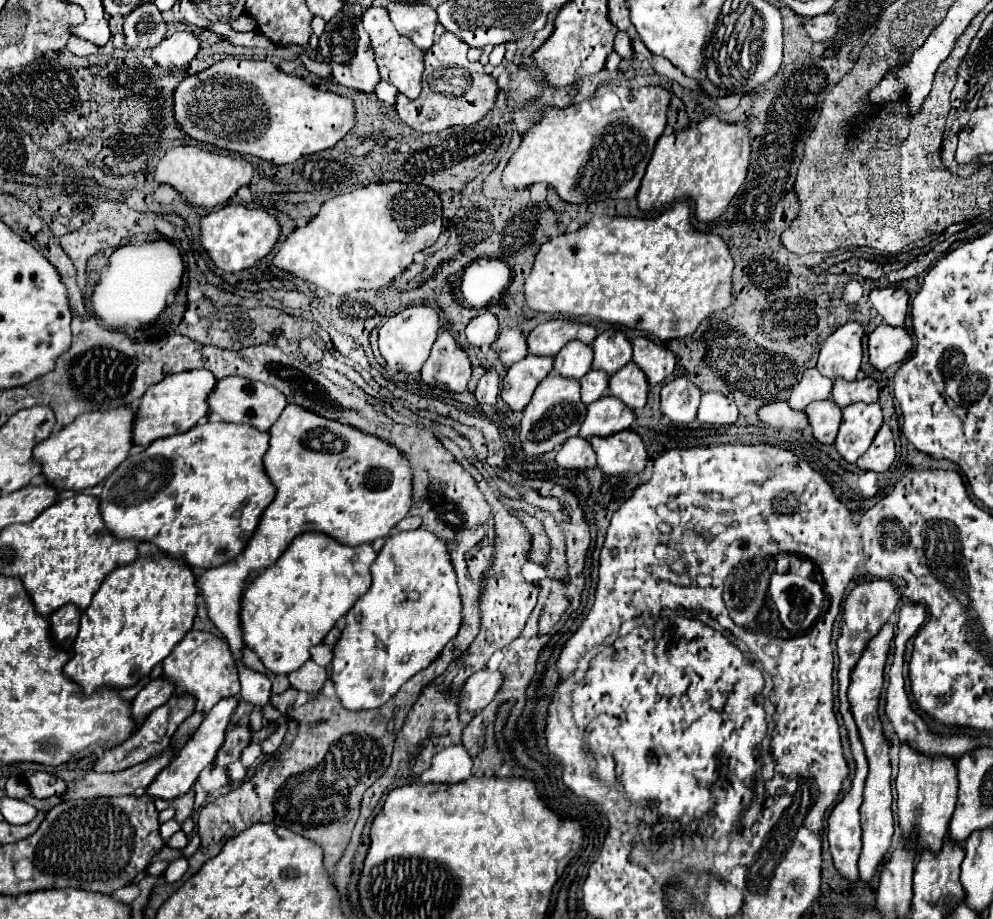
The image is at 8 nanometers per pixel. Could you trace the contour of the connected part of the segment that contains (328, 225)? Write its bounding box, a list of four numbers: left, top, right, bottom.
[274,182,442,294]

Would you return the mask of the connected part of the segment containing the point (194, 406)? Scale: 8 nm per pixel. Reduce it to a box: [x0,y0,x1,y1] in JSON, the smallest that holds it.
[134,370,216,446]

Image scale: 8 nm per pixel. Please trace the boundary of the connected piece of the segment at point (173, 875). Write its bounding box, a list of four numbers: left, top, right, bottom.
[164,858,188,882]

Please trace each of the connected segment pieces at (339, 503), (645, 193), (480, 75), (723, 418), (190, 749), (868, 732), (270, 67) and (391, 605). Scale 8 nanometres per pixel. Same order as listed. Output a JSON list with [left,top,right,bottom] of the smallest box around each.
[[198,404,414,706],[636,116,750,222],[396,34,498,132],[698,392,738,424],[146,696,238,800],[848,622,894,880],[174,58,356,164],[330,528,462,710]]

